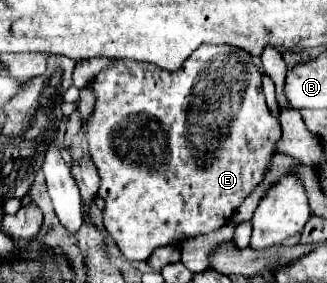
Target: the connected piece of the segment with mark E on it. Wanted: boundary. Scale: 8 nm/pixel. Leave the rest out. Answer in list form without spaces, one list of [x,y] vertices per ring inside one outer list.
[[[201,46],[197,48],[179,70],[161,70],[159,66],[149,66],[141,62],[129,62],[125,58],[115,58],[111,64],[107,64],[93,80],[91,84],[95,92],[95,106],[85,124],[79,128],[79,132],[73,136],[69,144],[69,156],[71,160],[79,160],[83,156],[81,140],[87,140],[89,158],[93,166],[97,168],[97,174],[101,178],[97,198],[105,202],[103,210],[103,226],[107,234],[113,238],[121,254],[129,260],[147,260],[155,248],[161,246],[175,246],[175,238],[195,238],[201,234],[209,234],[213,230],[219,230],[225,226],[239,204],[257,188],[259,182],[263,182],[265,174],[269,172],[271,160],[277,152],[277,142],[281,138],[281,124],[277,118],[273,118],[267,110],[265,96],[261,90],[261,72],[257,66],[253,66],[251,56],[245,50],[233,50],[233,46]]]

